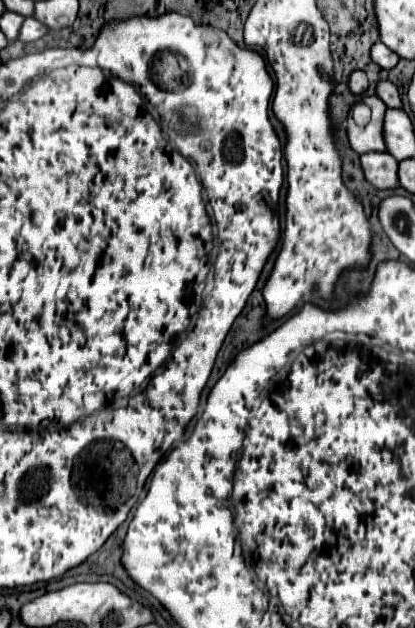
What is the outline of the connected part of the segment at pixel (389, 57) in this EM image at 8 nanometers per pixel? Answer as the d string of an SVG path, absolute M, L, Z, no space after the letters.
M374 43L374 47L370 49L370 59L376 63L376 65L380 65L382 69L392 69L396 63L398 63L398 55L394 53L394 51L390 51L384 43Z

